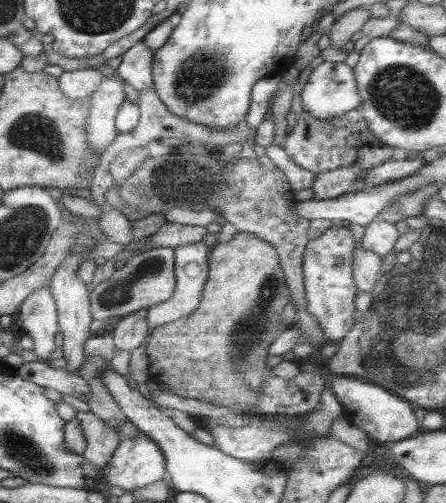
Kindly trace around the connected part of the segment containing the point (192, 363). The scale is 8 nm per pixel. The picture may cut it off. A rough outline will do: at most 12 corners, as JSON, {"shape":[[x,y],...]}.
{"shape":[[275,247],[209,253],[197,310],[152,330],[150,381],[249,413],[290,300]]}

